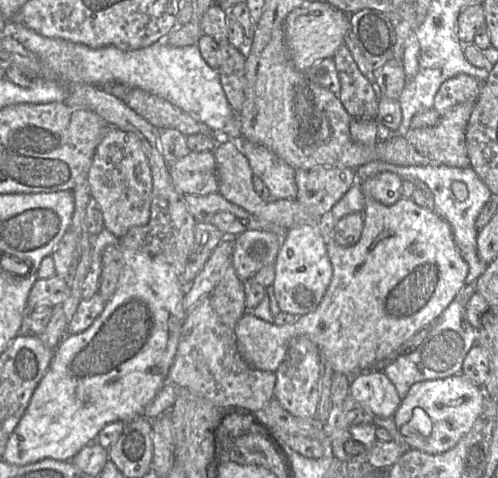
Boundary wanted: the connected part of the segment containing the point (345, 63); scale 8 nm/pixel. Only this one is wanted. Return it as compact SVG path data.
M342 44L333 56L341 90L339 99L352 118L376 119L377 86L359 70L347 46Z

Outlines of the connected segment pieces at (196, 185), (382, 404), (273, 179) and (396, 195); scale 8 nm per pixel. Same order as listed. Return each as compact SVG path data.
M213 151L190 152L169 167L175 188L183 195L207 195L219 191Z
M368 370L352 377L350 395L360 404L367 407L375 417L393 417L398 409L401 399L396 387L382 370Z
M242 136L233 138L230 137L230 141L247 158L254 176L265 183L272 199L296 199L294 168L265 146L252 143Z
M381 172L363 179L360 185L364 198L371 197L388 206L401 198L402 179L393 172Z

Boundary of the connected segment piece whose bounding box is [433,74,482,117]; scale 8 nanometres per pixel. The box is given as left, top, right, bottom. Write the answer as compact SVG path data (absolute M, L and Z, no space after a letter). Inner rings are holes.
M458 74L456 76L453 76L441 84L434 97L433 109L441 117L454 106L460 103L466 101L476 102L480 93L481 86L482 83L480 81L467 74Z

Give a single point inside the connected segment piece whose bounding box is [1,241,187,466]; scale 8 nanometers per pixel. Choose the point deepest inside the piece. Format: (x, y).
(111, 371)

